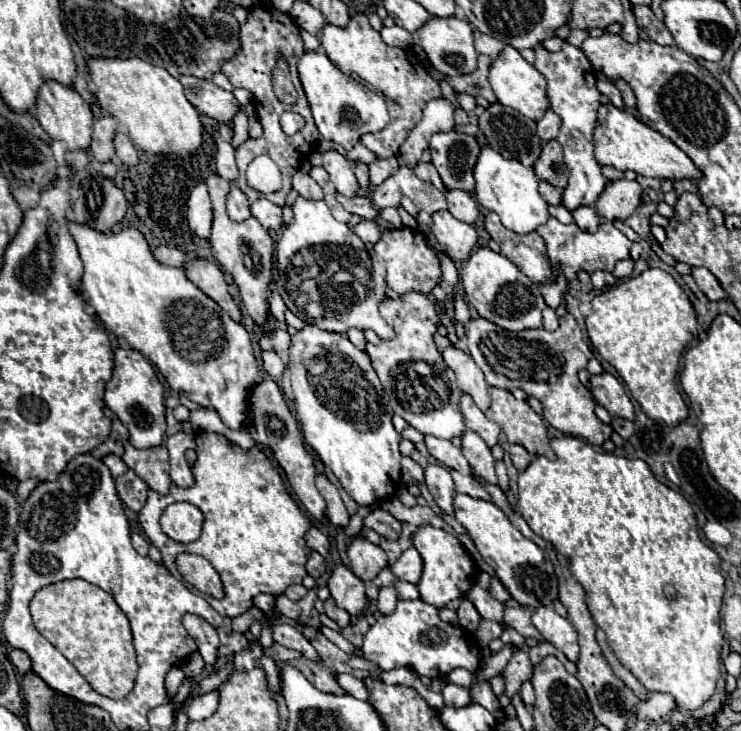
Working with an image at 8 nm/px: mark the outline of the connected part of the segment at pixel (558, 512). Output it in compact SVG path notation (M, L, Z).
M560 436L550 440L552 450L556 452L556 460L548 458L534 458L524 472L520 472L518 478L518 510L522 518L528 522L528 526L542 536L544 540L550 540L550 544L568 558L570 572L572 576L582 584L586 592L586 606L596 622L606 632L608 646L612 648L614 656L618 662L628 668L646 690L650 692L666 692L672 694L680 710L696 710L702 706L716 690L716 682L720 678L720 650L722 650L722 634L720 634L720 606L722 606L722 596L724 596L724 576L720 574L720 558L718 554L700 540L698 528L696 528L696 514L688 500L678 494L676 490L660 484L654 474L650 472L648 464L644 460L628 460L614 456L610 452L598 452L594 450L588 442L576 438L576 436Z

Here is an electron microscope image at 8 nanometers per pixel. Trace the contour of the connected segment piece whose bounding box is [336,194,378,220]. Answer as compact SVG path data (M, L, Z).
M336 194L336 198L338 198L338 202L340 202L350 214L358 214L358 216L362 216L364 220L374 220L374 218L378 216L376 210L372 210L370 202L368 202L364 196L346 198L346 196L342 196L342 194Z

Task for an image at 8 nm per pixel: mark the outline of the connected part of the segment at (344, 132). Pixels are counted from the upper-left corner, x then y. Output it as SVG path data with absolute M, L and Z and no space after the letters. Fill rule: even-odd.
M304 52L304 56L298 60L298 74L322 138L334 140L344 148L352 148L366 132L378 132L389 124L390 116L385 101L364 84L342 74L326 54Z

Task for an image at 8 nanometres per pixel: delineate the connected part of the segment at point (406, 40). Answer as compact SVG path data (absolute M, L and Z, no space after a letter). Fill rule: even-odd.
M392 26L392 28L382 28L380 30L382 34L382 40L388 44L388 46L398 46L398 48L406 48L410 50L412 48L412 36L408 30L400 28L400 26Z

